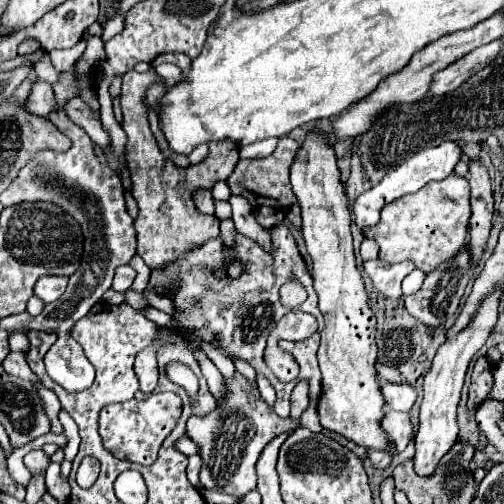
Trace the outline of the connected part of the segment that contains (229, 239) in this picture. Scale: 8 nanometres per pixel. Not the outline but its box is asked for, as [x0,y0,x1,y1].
[220,219,236,247]

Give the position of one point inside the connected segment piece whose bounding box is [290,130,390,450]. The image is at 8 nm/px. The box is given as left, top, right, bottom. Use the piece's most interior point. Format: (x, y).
(351, 404)

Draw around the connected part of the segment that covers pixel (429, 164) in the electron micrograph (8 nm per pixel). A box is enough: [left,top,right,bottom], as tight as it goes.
[350,142,460,232]

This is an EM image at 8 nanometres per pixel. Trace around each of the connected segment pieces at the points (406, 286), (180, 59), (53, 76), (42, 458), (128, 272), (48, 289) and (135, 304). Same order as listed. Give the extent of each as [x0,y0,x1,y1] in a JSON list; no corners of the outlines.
[[402,270,424,296],[152,54,192,70],[34,48,59,85],[24,450,50,474],[112,266,134,292],[34,276,68,304],[126,290,150,310]]

